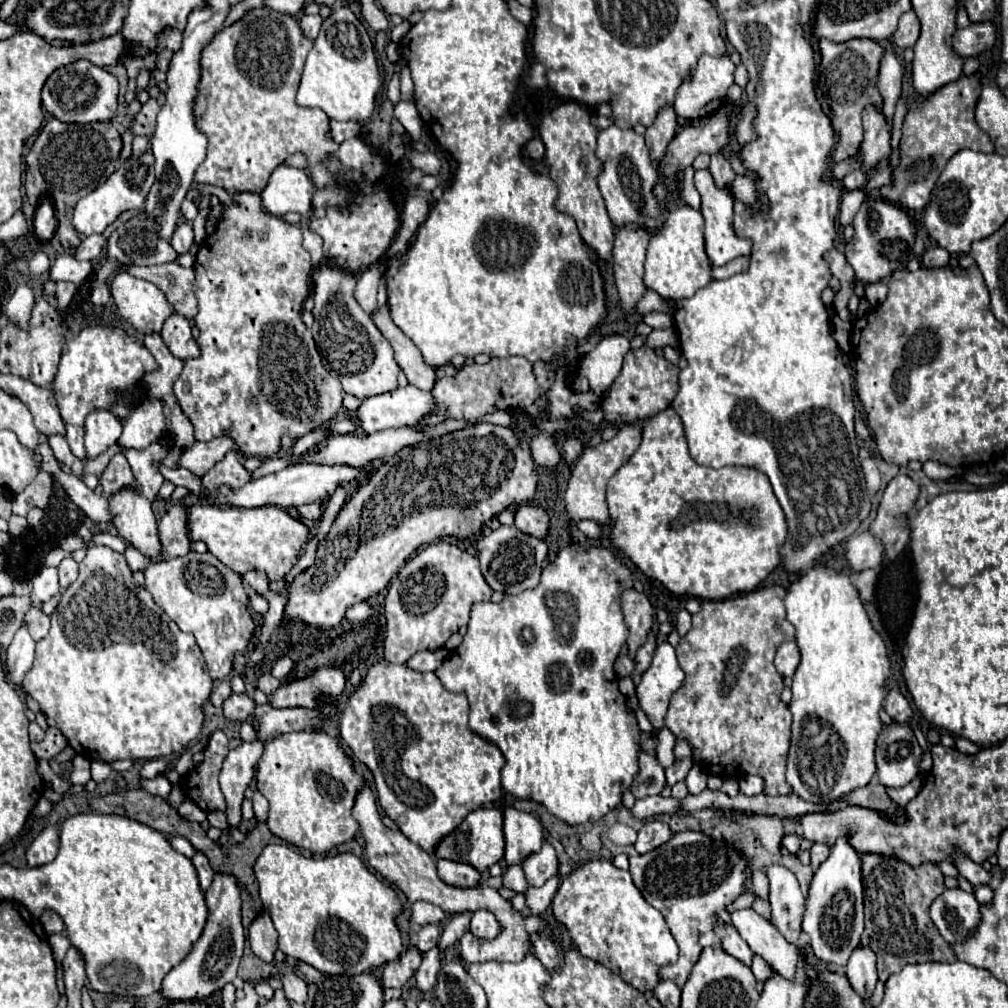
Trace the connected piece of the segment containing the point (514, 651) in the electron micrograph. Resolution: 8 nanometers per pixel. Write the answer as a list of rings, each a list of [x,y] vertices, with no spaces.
[[[568,542],[560,548],[558,556],[542,570],[542,580],[536,588],[524,590],[516,596],[508,596],[502,602],[478,602],[472,608],[472,616],[468,622],[468,632],[464,642],[453,650],[442,668],[436,670],[436,676],[442,680],[444,688],[450,692],[464,692],[470,702],[470,728],[472,732],[480,734],[482,738],[494,742],[504,758],[506,764],[502,768],[502,786],[516,798],[536,800],[548,808],[550,814],[568,822],[568,824],[584,824],[584,822],[598,822],[604,818],[612,808],[620,804],[620,796],[626,788],[632,786],[634,774],[638,772],[638,752],[640,752],[640,730],[632,712],[628,712],[627,697],[618,688],[618,677],[614,670],[614,662],[620,648],[626,642],[626,622],[622,618],[620,596],[626,588],[632,588],[632,572],[620,556],[602,546],[588,546],[586,550],[578,550],[576,542]]]

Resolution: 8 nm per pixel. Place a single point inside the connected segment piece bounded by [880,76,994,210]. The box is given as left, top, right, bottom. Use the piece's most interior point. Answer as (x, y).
(936, 127)

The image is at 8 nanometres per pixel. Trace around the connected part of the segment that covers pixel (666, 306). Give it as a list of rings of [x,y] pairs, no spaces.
[[[646,292],[644,298],[638,302],[638,310],[672,310],[670,300],[662,298],[658,292]]]

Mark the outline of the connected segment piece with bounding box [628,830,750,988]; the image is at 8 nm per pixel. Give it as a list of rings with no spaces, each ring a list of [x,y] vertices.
[[[692,830],[678,832],[670,838],[670,842],[662,844],[658,850],[652,850],[650,854],[634,854],[628,860],[630,860],[630,874],[634,878],[634,886],[642,892],[646,902],[650,902],[656,910],[662,912],[668,928],[676,930],[676,942],[680,946],[678,962],[664,966],[658,972],[658,976],[662,980],[672,980],[672,982],[678,980],[676,986],[682,988],[684,982],[688,980],[694,964],[698,962],[702,950],[706,946],[722,948],[716,928],[732,926],[728,906],[746,890],[746,882],[750,878],[750,860],[738,848],[734,848],[734,844],[728,844],[724,840],[712,840],[704,832],[692,832]]]

